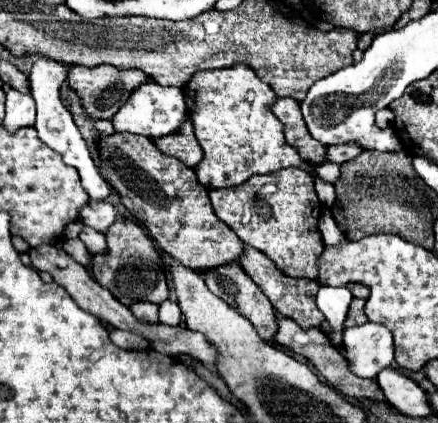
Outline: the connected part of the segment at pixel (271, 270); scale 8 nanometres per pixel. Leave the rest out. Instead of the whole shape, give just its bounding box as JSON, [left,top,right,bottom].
[239,248,331,336]

